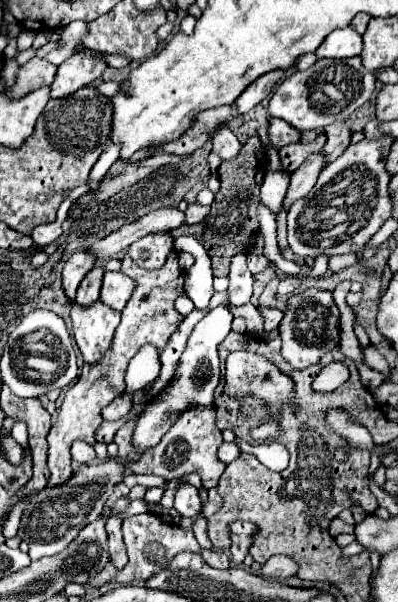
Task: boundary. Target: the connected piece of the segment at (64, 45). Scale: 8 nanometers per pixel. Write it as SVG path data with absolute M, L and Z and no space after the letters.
M73 21L71 25L63 27L61 33L59 33L59 47L53 49L51 53L45 55L47 61L55 63L55 65L61 65L65 59L71 57L71 51L83 43L83 37L87 35L87 23L85 21Z

